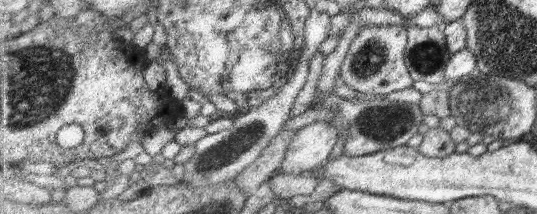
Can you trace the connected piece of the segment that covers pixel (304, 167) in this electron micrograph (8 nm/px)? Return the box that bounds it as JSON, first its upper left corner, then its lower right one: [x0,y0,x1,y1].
[280,121,340,175]

